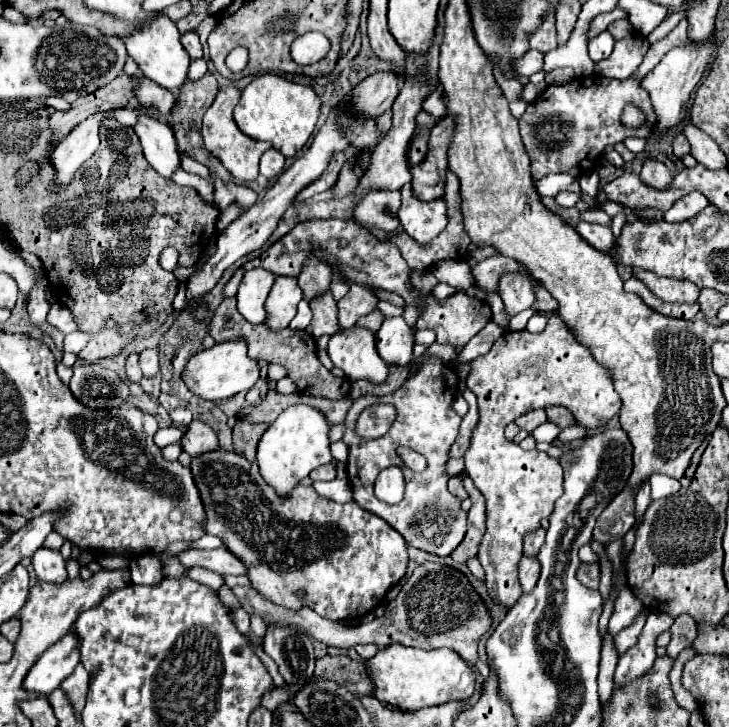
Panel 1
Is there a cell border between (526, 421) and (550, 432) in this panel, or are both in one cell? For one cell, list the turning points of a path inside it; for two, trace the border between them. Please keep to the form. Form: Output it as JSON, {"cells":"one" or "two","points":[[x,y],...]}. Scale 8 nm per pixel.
{"cells":"two","points":[[531,434],[537,427],[543,424],[547,419]]}

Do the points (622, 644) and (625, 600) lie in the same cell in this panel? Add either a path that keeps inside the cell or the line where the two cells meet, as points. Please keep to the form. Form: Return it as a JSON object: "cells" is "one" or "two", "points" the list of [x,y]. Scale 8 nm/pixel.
{"cells":"two","points":[[613,637],[617,637],[622,630],[633,626],[634,622],[637,621],[637,617],[645,612]]}

